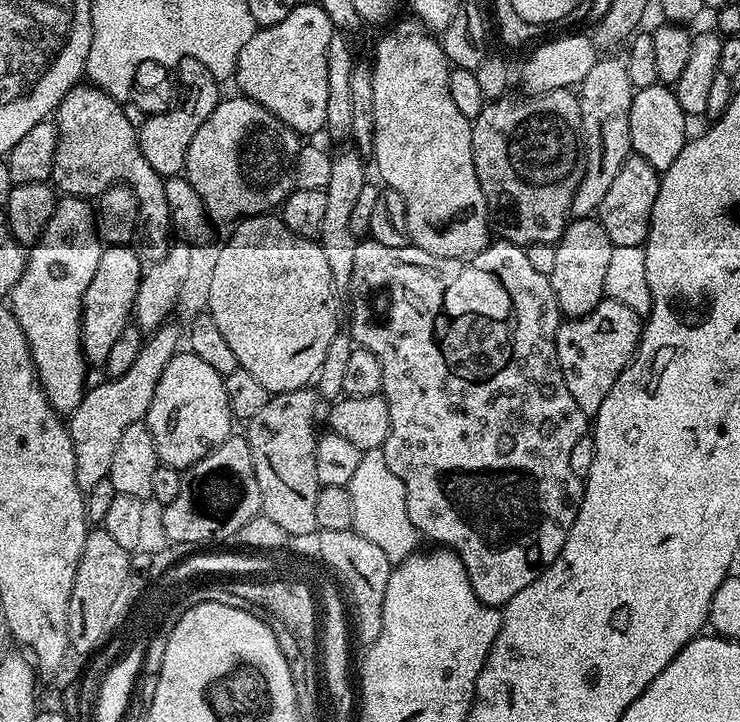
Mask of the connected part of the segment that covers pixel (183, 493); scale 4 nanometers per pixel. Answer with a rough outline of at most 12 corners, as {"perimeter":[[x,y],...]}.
{"perimeter":[[243,435],[183,469],[160,524],[173,545],[235,537],[261,515]]}

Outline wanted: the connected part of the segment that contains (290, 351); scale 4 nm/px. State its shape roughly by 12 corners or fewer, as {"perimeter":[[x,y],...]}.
{"perimeter":[[249,216],[207,315],[269,394],[315,381],[336,337],[319,243]]}

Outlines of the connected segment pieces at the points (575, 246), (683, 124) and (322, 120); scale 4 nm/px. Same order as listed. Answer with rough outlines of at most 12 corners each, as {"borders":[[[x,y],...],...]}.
{"borders":[[[571,219],[549,276],[565,317],[605,299],[613,244],[599,219]],[[671,87],[633,91],[632,152],[663,174],[690,139]],[[332,19],[257,27],[234,83],[298,134],[325,131]]]}

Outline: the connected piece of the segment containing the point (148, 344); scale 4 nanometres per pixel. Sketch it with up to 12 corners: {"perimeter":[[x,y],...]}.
{"perimeter":[[161,324],[126,374],[91,385],[67,417],[87,494],[108,478],[122,433],[147,417],[181,344]]}

